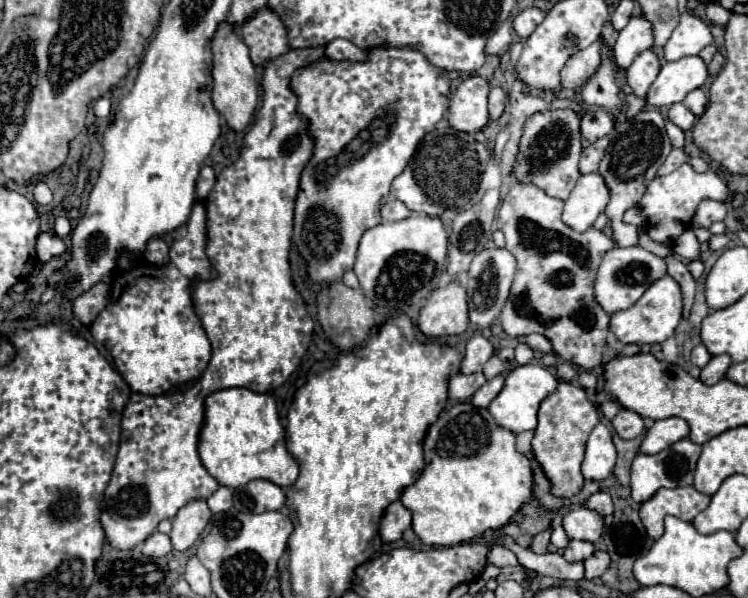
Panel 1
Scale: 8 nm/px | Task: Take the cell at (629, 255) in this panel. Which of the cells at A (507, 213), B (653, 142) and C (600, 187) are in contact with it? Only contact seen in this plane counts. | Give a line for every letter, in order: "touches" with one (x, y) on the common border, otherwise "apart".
A: touches (595, 280)
B: touches (626, 246)
C: apart

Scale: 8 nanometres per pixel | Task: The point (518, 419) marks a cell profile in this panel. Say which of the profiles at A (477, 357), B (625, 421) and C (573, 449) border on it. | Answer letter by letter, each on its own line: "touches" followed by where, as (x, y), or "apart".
A: apart
B: apart
C: touches (541, 402)

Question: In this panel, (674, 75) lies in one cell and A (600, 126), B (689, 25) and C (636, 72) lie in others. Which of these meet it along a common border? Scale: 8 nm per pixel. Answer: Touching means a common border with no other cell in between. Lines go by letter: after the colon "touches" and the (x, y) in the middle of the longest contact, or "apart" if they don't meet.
A: apart
B: touches (683, 57)
C: touches (652, 83)

